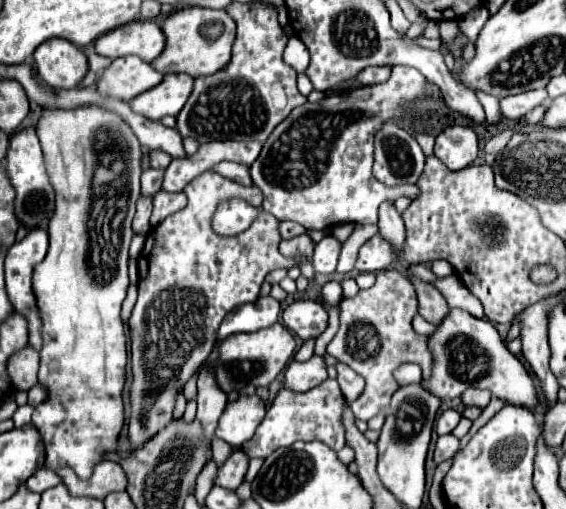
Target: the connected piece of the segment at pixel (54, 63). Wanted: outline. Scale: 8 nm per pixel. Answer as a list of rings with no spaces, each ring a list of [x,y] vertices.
[[[51,38],[49,42],[43,42],[39,48],[37,48],[37,54],[33,54],[33,60],[35,60],[35,66],[37,66],[37,72],[41,78],[45,78],[45,82],[51,86],[51,88],[75,88],[81,78],[85,76],[87,72],[87,56],[81,48],[73,46],[73,42],[65,42],[63,38]]]

